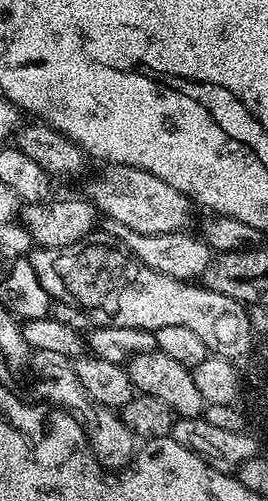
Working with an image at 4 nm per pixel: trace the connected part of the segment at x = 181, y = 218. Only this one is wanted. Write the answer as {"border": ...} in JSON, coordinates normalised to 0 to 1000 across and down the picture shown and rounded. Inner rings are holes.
{"border":[[[459,325],[381,335],[366,349],[336,353],[313,387],[392,437],[444,441],[444,449],[474,449],[474,457],[504,457],[504,465],[653,465],[701,455],[705,427],[728,419],[728,407],[716,397],[668,385],[653,369],[593,361],[578,345],[474,333]]]}

